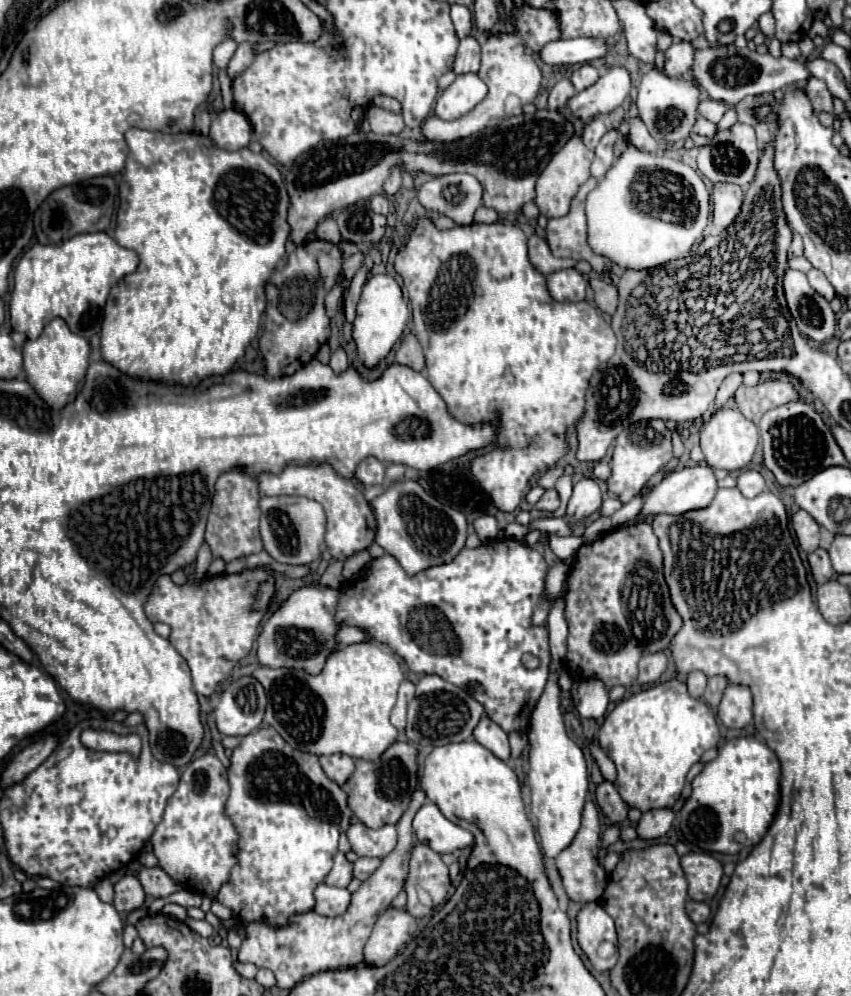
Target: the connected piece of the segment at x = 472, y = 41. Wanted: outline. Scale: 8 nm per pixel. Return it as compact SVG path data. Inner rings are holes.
M466 36L460 40L456 60L454 60L454 72L464 74L464 72L478 72L480 68L480 44L476 38Z

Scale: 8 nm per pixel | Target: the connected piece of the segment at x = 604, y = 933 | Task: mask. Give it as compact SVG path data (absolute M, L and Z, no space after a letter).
M584 904L578 912L578 944L596 972L610 972L618 962L618 938L612 918L600 904Z

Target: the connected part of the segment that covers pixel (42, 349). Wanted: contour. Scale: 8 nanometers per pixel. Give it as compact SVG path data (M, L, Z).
M54 318L36 340L26 340L22 346L22 356L30 386L52 410L60 410L70 402L72 394L84 380L90 358L90 344L82 336L72 334L62 318Z

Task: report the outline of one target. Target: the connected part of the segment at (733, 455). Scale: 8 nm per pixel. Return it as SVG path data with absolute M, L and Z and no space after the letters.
M722 408L718 410L704 426L700 432L700 446L706 456L706 462L710 468L718 470L728 470L728 472L738 472L744 470L752 464L752 458L756 454L760 442L760 432L754 422L742 416L736 408Z

